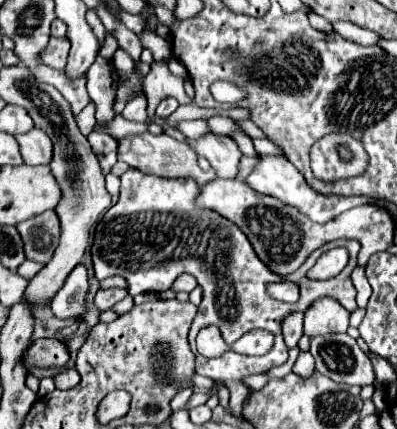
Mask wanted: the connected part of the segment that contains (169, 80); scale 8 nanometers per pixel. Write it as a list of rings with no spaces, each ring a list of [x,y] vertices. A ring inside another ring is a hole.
[[[152,61],[150,73],[144,77],[144,91],[148,99],[148,118],[152,122],[158,103],[164,97],[178,99],[180,105],[192,103],[192,99],[184,93],[184,79],[170,73],[166,61]]]

